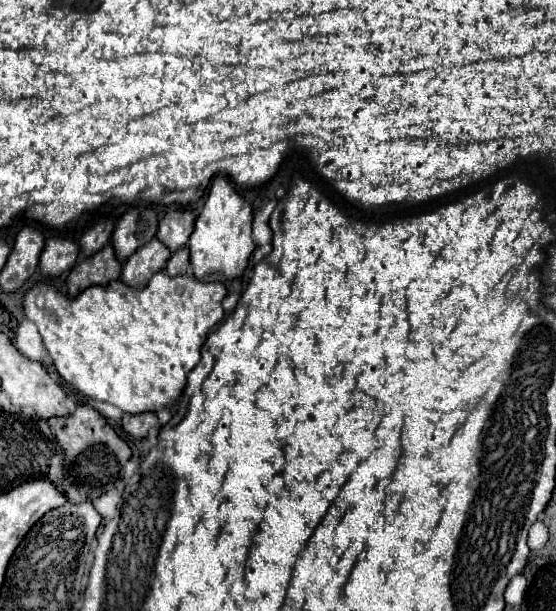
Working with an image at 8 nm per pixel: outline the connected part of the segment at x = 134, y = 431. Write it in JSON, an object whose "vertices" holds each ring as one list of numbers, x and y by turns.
{"vertices":[[145,412,145,414,125,414,123,416,123,430,131,436,131,438,147,438,151,428,159,428,159,420,155,414]]}

